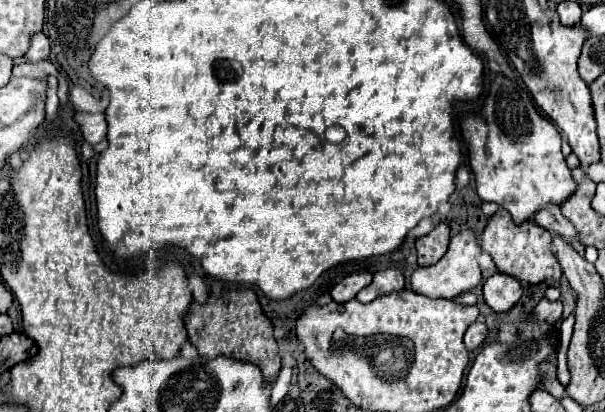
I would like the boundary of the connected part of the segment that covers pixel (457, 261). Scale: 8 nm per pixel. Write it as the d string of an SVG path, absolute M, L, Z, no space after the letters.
M462 230L460 234L452 236L450 240L450 248L448 252L442 256L442 260L434 266L428 268L420 268L412 274L412 290L428 296L428 298L454 298L466 290L472 290L474 286L478 286L478 282L482 280L482 270L478 266L478 256L482 254L482 248L478 244L476 232L474 230Z

